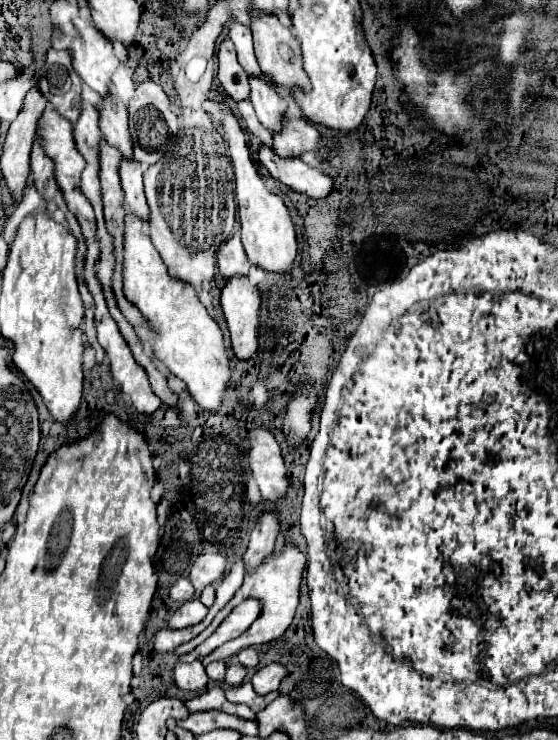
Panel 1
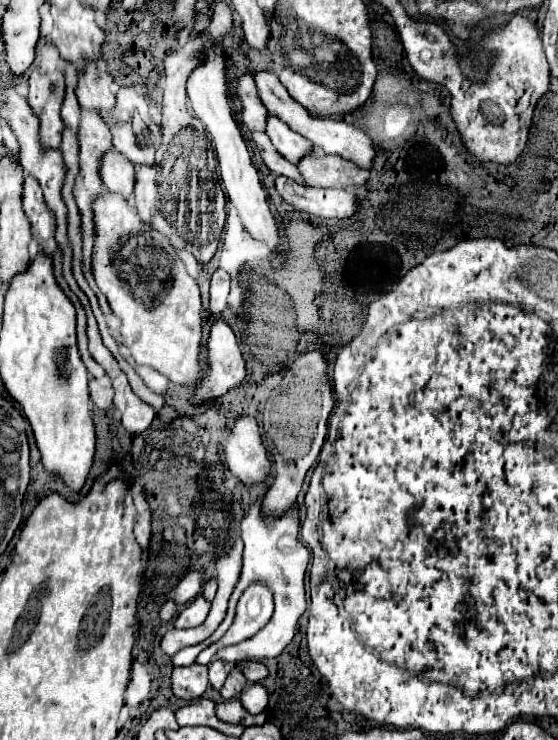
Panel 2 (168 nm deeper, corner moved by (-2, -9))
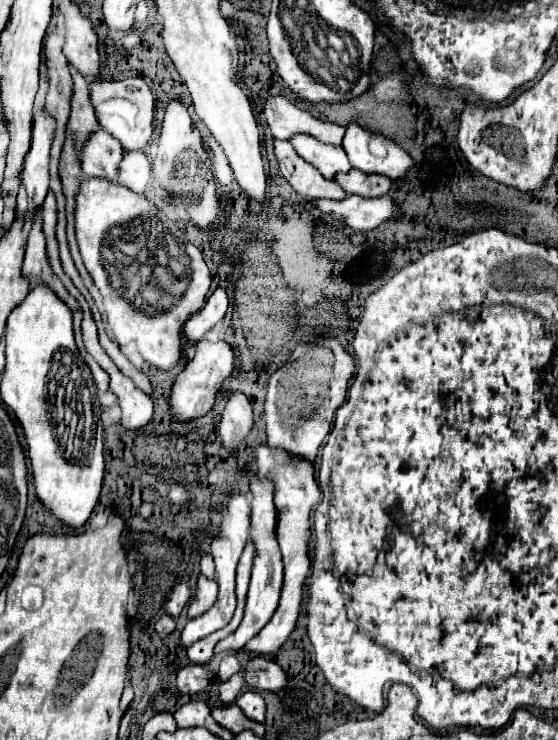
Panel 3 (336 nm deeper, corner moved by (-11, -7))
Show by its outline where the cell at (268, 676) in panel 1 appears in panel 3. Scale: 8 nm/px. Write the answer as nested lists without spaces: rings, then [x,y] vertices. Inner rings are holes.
[[[245,692],[245,694],[241,694],[235,700],[235,704],[243,710],[243,714],[249,720],[259,722],[259,724],[265,722],[265,702],[263,702],[263,698],[257,692]]]

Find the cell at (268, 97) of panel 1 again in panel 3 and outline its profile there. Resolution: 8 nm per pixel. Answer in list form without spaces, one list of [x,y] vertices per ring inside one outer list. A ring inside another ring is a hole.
[[[293,136],[289,142],[297,150],[297,154],[313,164],[327,180],[335,180],[339,172],[351,170],[347,154],[341,146],[335,148],[331,144],[319,144],[317,140],[311,140],[311,136]]]

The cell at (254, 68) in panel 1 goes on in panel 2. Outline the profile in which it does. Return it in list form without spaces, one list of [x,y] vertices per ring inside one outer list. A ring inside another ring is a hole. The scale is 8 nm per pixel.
[[[254,72],[254,82],[256,82],[256,90],[258,90],[258,96],[262,100],[262,104],[266,106],[266,110],[274,116],[278,116],[282,122],[286,122],[294,132],[302,134],[304,138],[308,138],[318,150],[322,152],[328,152],[328,154],[340,154],[342,158],[348,158],[352,160],[354,164],[362,166],[362,168],[370,168],[372,160],[374,160],[374,146],[372,146],[372,140],[360,132],[358,128],[342,122],[342,120],[332,120],[332,118],[314,118],[310,116],[298,102],[294,102],[286,88],[278,82],[278,76],[272,74],[272,72]]]

